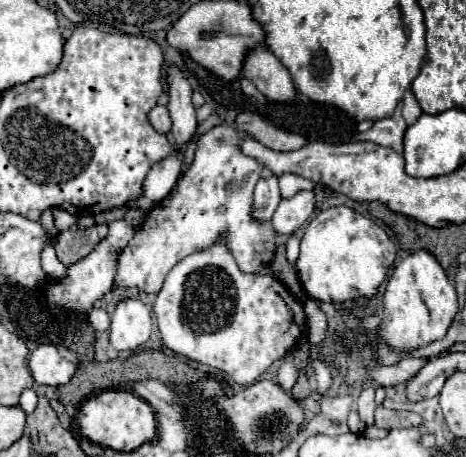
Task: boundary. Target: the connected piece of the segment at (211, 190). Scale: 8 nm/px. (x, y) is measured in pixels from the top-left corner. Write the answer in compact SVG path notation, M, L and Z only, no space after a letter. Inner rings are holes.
M228 124L216 126L216 128L212 128L212 130L208 130L206 134L200 136L194 162L192 162L188 174L184 174L180 178L180 182L176 186L176 194L170 200L166 200L164 206L156 206L156 208L150 210L148 220L140 228L136 228L134 238L120 252L116 286L138 288L140 292L146 292L146 294L158 294L166 274L182 258L190 256L192 252L208 250L208 246L214 246L216 242L220 242L222 236L226 238L228 250L234 256L240 270L258 274L270 264L270 260L274 256L274 236L276 236L276 232L272 230L270 222L256 222L254 216L252 216L252 194L254 194L256 182L260 180L260 172L262 172L264 164L256 162L256 158L248 158L240 150L240 142L242 142L242 134Z

